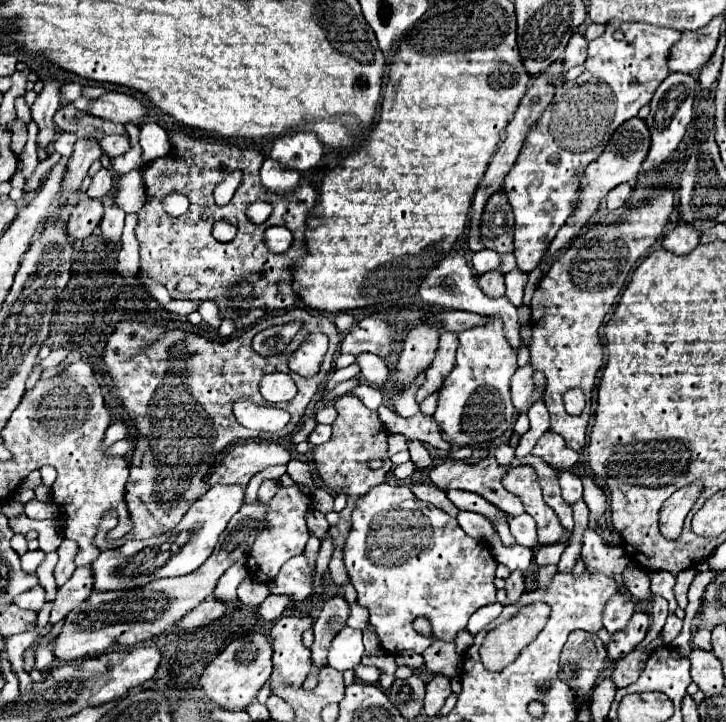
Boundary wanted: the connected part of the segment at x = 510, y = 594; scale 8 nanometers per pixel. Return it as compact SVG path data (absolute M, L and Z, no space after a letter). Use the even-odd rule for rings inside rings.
M511 571L511 575L505 579L505 591L507 603L515 603L525 593L525 577L521 571Z

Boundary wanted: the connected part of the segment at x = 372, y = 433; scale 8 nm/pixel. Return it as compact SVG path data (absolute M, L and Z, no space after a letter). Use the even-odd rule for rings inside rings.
M343 395L343 397L339 397L339 399L335 399L333 405L335 405L335 409L337 409L337 413L339 413L337 419L333 421L333 435L331 435L331 439L329 439L327 443L317 445L317 447L313 449L313 463L315 463L317 475L321 477L321 481L323 481L331 491L335 491L335 493L341 493L341 491L343 491L347 497L361 497L361 495L365 495L371 487L381 485L381 483L385 481L385 475L387 475L388 471L392 468L391 460L385 457L385 455L387 455L387 429L385 429L385 425L381 423L377 411L367 409L367 407L365 407L357 397L353 397L353 395ZM369 457L385 457L385 465L383 465L381 469L377 469L377 471L371 471L371 469L367 467Z

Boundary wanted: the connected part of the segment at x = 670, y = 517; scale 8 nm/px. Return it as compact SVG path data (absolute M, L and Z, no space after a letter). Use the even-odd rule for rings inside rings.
M699 481L677 489L661 507L659 511L659 531L661 535L665 535L667 539L677 539L683 531L683 521L687 517L687 513L691 511L693 503L697 501L697 497L701 495L703 485Z

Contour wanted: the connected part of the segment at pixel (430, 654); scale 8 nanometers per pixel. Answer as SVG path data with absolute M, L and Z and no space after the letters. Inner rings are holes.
M435 641L423 651L423 659L431 673L445 675L447 679L453 679L461 671L461 657L455 653L455 645L447 641Z

